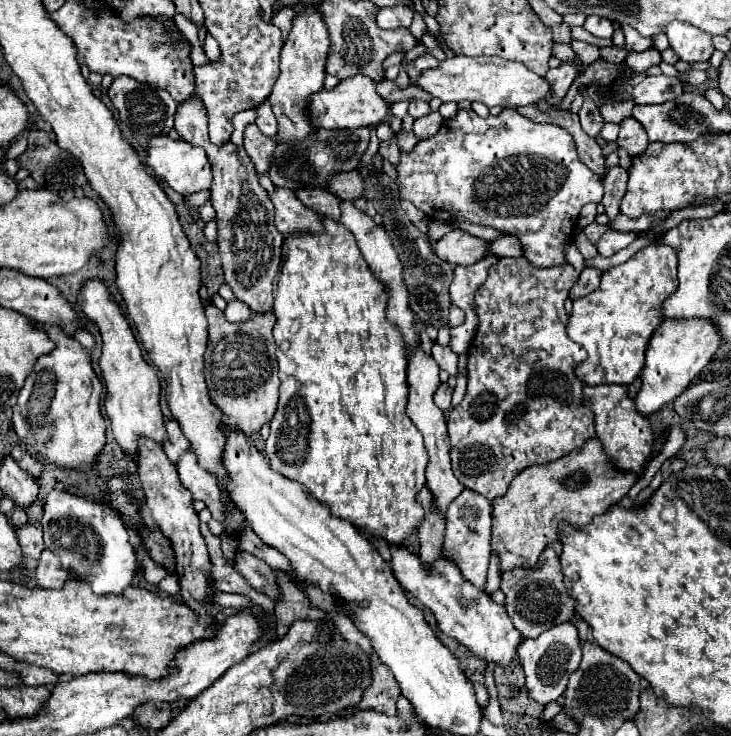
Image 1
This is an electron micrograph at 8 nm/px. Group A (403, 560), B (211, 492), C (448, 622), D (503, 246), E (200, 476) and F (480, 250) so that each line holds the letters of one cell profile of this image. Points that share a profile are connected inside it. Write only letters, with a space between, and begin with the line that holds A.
A C
B E
D
F

